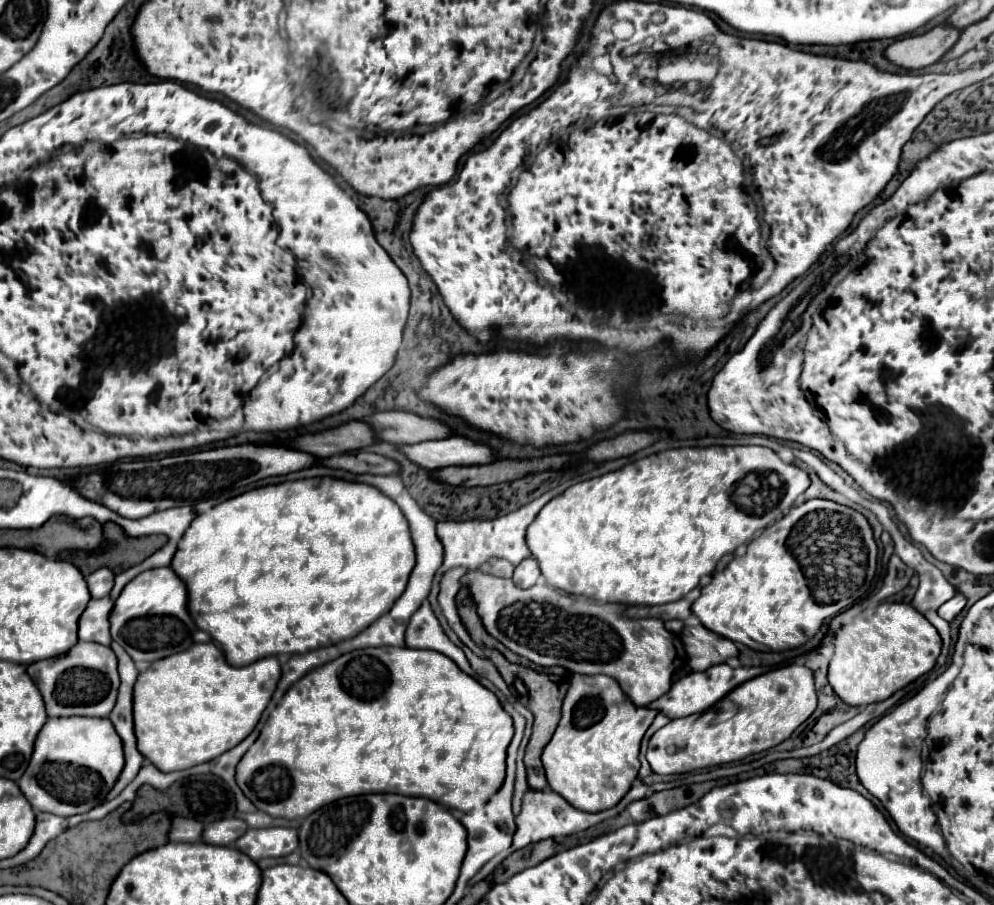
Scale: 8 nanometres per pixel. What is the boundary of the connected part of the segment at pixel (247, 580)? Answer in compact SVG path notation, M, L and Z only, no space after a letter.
M334 477L300 479L300 481L286 481L286 483L246 491L198 515L194 523L188 527L186 535L182 537L182 543L178 543L178 555L174 555L172 569L188 587L188 611L194 623L202 631L208 631L212 635L212 639L222 647L226 661L230 665L250 665L266 655L306 653L318 647L326 647L342 639L354 637L358 631L366 629L370 623L374 623L374 619L390 611L390 607L394 605L394 599L402 595L406 587L406 579L414 569L414 543L410 537L408 521L400 511L400 507L392 499L382 495L382 491L378 491L376 487L370 487L368 483L352 483L352 481L342 481Z

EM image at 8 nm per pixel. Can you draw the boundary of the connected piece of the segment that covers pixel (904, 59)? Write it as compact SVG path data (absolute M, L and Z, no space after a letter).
M938 25L922 35L912 35L894 41L884 55L906 69L920 69L942 59L960 39L962 31L950 25Z

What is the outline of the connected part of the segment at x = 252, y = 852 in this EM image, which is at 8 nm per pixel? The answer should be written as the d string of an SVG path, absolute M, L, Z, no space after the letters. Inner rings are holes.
M288 827L250 829L236 841L236 847L254 861L262 857L286 857L298 847L298 831Z

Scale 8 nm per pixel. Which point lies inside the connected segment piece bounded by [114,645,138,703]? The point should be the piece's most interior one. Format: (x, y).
(128, 673)

